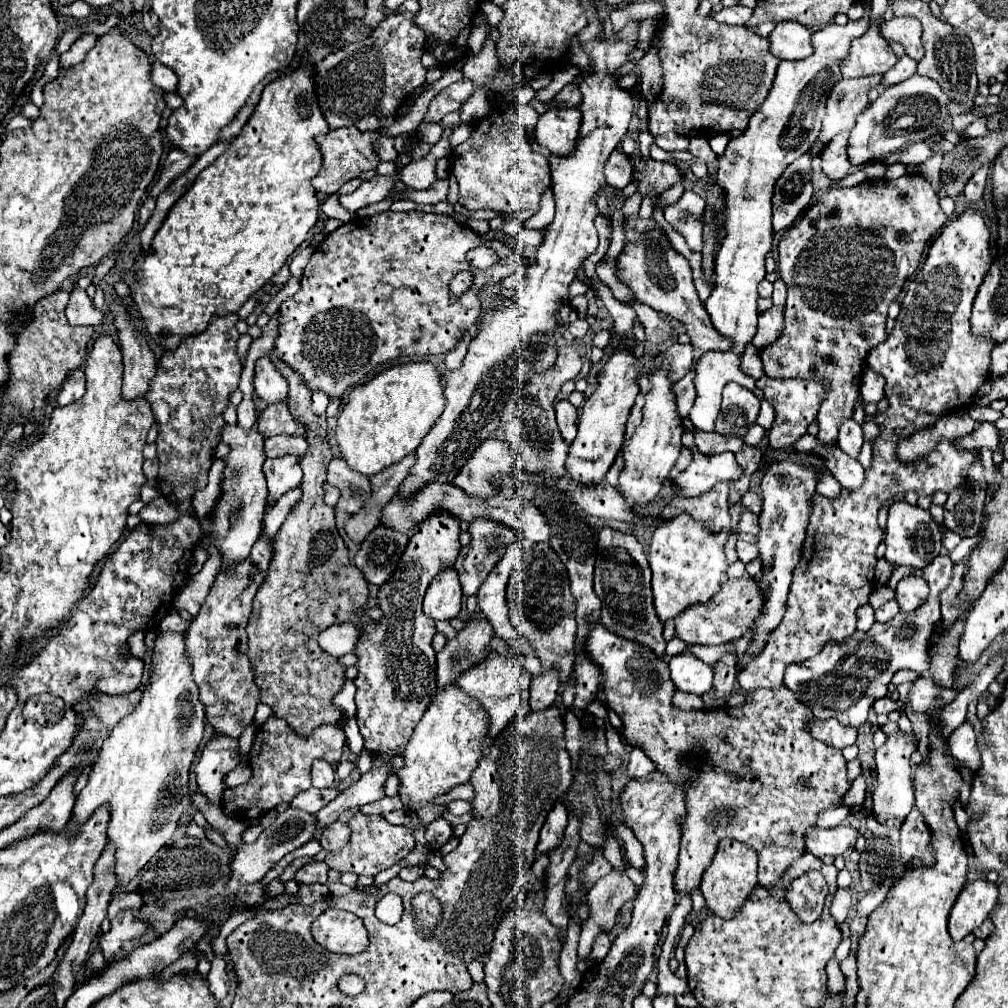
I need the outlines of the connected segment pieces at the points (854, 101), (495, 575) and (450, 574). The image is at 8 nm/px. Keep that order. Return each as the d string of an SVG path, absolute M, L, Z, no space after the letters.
M882 74L874 76L862 76L862 78L842 78L830 92L830 102L826 110L826 118L822 122L822 134L818 138L818 144L810 154L818 154L822 150L822 144L830 142L836 134L844 130L852 130L856 126L858 116L868 106L868 92L870 88L878 86L882 82Z
M518 540L514 546L506 548L504 558L496 564L492 574L488 574L488 578L484 580L484 584L478 590L478 608L492 622L494 632L500 638L512 642L516 646L516 650L522 652L524 656L526 654L534 656L536 654L534 648L524 638L520 638L520 634L514 630L514 626L508 618L508 606L506 606L506 598L504 598L506 580L508 580L510 572L520 564L522 552L524 552L522 540Z
M444 568L430 582L424 596L424 612L432 620L448 620L460 612L462 590L454 568Z

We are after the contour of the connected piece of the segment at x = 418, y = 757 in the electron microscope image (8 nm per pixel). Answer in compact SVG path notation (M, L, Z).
M448 686L444 692L436 694L404 748L404 768L396 772L400 780L398 798L404 808L418 812L432 804L438 794L448 794L454 786L470 780L470 774L482 756L486 722L488 718L482 706L462 694L456 686Z

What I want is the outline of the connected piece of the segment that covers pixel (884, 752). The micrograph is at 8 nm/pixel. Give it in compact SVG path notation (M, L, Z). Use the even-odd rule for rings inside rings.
M904 732L888 736L886 744L876 750L876 788L872 792L872 816L888 830L900 830L906 814L914 808L914 786L910 770L910 754L916 748L916 738Z

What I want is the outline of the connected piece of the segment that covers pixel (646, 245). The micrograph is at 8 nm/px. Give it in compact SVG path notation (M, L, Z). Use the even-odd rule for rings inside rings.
M626 218L624 220L624 248L622 254L618 256L618 280L626 284L632 292L634 298L642 304L652 306L658 312L666 312L672 318L680 320L686 324L686 332L692 338L694 344L694 358L698 360L706 352L728 352L734 348L734 340L730 336L720 334L704 304L698 298L698 292L692 282L692 268L688 260L672 248L666 232L654 222L654 218Z

